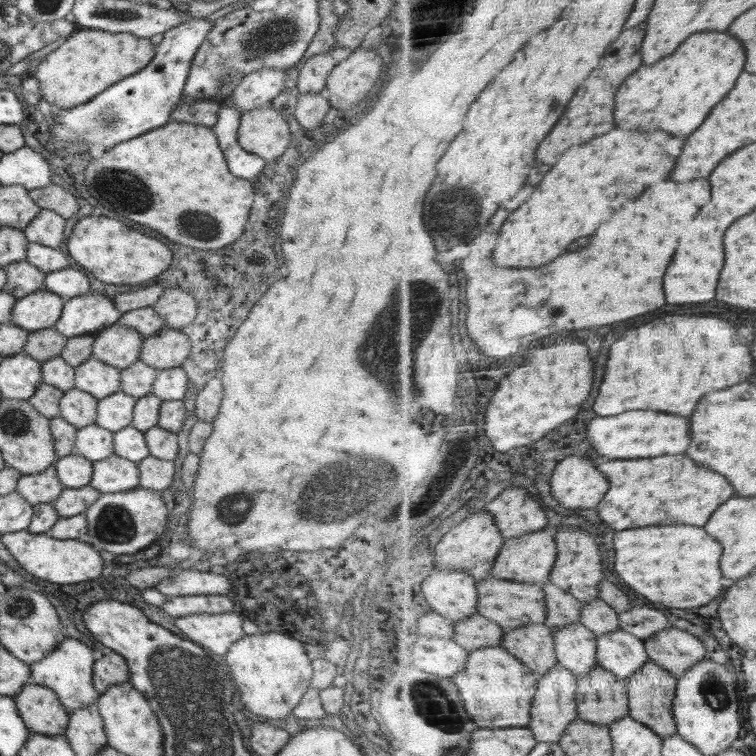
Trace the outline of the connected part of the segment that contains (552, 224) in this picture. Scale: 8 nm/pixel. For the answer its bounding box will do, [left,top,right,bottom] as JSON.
[493,128,688,268]

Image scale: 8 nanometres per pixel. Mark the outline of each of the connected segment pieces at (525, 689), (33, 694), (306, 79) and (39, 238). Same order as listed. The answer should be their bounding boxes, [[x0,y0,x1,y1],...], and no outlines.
[[453,646,541,729],[14,681,70,736],[297,53,337,94],[23,209,66,248]]

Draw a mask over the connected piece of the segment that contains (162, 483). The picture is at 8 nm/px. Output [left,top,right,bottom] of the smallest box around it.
[137,455,174,490]

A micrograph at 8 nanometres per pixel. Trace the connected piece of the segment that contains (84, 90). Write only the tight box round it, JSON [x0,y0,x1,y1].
[31,29,156,109]

